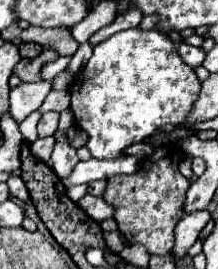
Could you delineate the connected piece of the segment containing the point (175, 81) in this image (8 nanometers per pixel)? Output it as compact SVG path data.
M132 27L112 35L110 39L94 47L94 53L86 63L84 71L78 75L78 81L74 81L70 87L72 95L70 109L74 111L76 125L88 133L86 147L90 149L92 157L120 159L124 157L124 151L130 145L144 141L146 137L154 135L160 127L168 123L182 125L194 101L198 99L198 93L200 93L200 81L196 77L196 71L188 67L180 59L180 55L176 55L176 45L172 43L172 39L156 29L144 31L140 27Z

